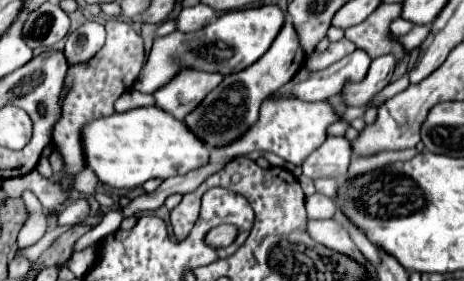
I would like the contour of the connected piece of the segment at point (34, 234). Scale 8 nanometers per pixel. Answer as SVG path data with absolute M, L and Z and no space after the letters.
M25 191L22 198L27 207L27 221L23 223L23 227L17 235L17 243L19 243L19 247L27 247L27 245L37 243L45 235L47 217L43 215L41 203L37 201L37 197L31 191Z

